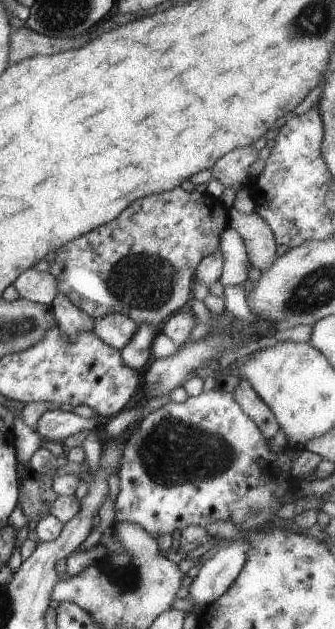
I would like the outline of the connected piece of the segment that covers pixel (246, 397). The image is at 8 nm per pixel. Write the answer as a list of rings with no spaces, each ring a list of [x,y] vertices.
[[[240,379],[238,386],[232,391],[233,399],[243,412],[257,425],[261,434],[269,440],[279,429],[278,422],[269,407],[257,396],[245,379]]]

